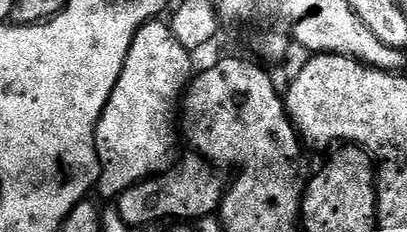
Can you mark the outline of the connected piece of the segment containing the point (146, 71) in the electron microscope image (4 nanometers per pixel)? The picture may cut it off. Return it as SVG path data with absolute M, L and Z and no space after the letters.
M157 19L147 21L134 35L122 75L104 108L104 114L96 128L96 154L100 164L98 193L104 197L119 198L132 185L148 180L161 168L172 149L172 140L178 137L178 110L181 108L182 94L187 90L193 76L189 50L182 48L172 33L171 24Z

